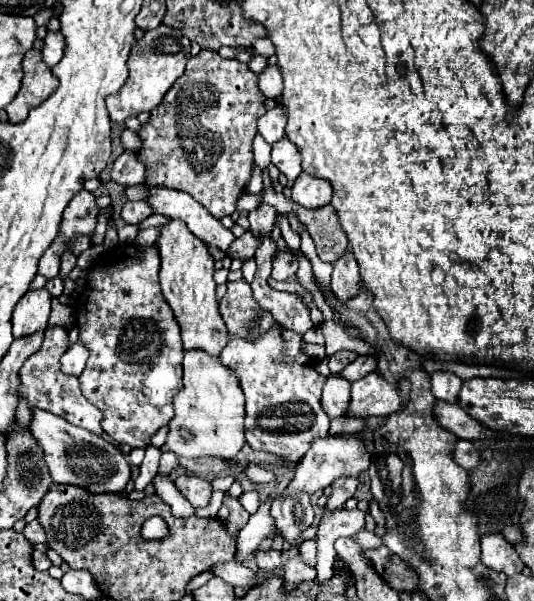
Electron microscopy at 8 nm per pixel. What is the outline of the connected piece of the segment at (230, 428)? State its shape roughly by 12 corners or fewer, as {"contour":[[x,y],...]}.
{"contour":[[185,351],[161,451],[231,461],[243,391],[205,351]]}

